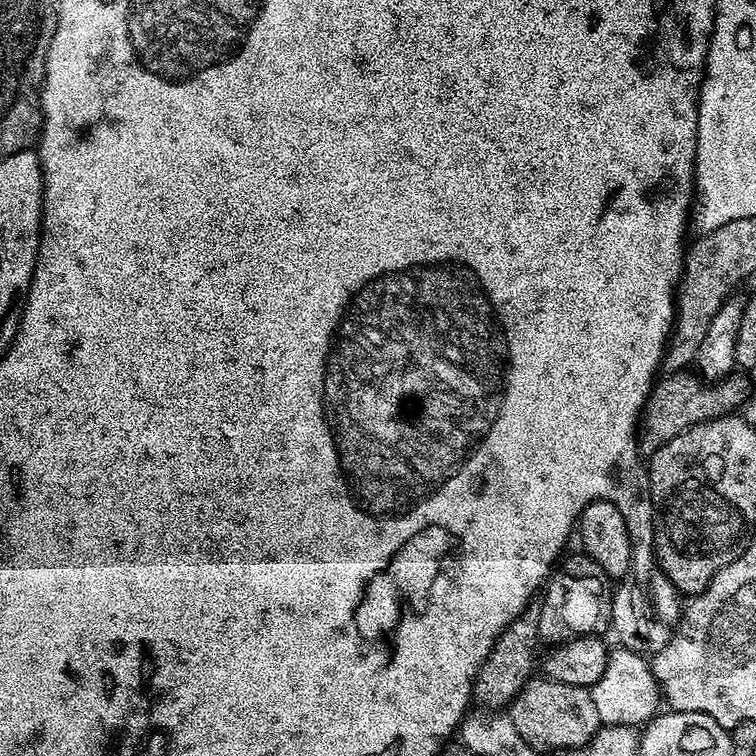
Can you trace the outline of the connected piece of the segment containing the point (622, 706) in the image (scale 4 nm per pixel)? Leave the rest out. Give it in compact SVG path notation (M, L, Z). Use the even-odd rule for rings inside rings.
M616 646L609 651L606 670L598 682L594 682L590 689L594 698L594 706L598 709L601 725L631 724L643 726L657 715L662 708L662 693L657 684L651 665L647 659L643 660L639 651L623 646Z

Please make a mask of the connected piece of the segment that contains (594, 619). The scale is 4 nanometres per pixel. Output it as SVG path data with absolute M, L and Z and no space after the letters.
M578 552L572 556L565 555L559 561L557 570L549 575L543 592L542 602L539 601L538 607L538 630L539 639L545 640L545 645L555 646L565 644L567 640L573 640L579 636L591 636L593 634L604 634L609 631L612 622L612 597L614 595L614 584L607 573L601 568L600 564L594 561L585 553Z

